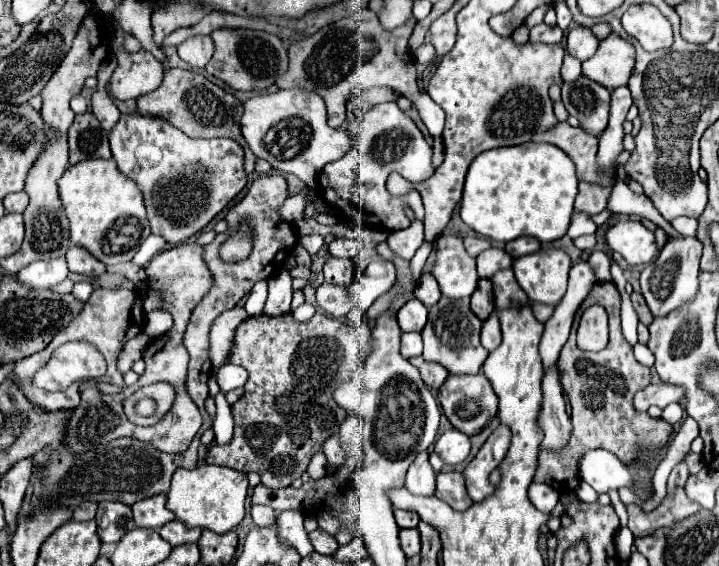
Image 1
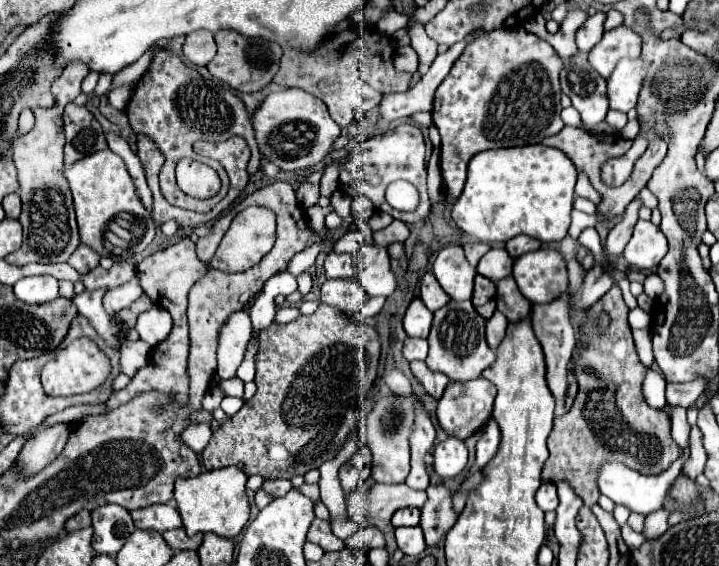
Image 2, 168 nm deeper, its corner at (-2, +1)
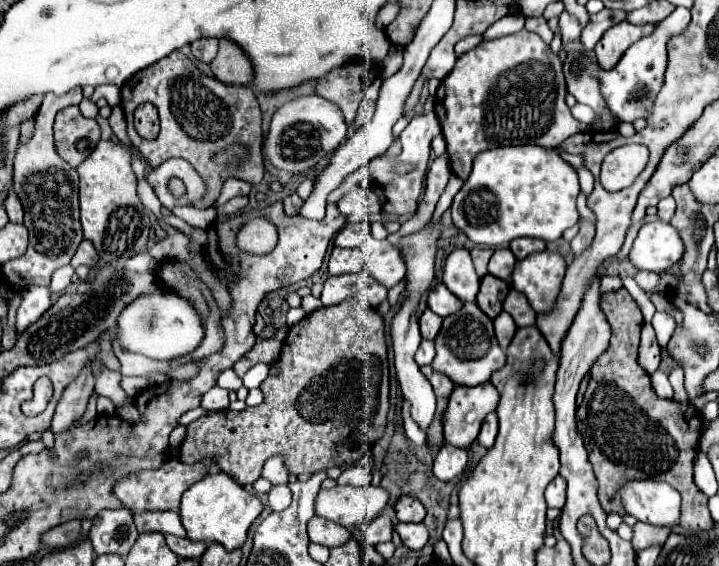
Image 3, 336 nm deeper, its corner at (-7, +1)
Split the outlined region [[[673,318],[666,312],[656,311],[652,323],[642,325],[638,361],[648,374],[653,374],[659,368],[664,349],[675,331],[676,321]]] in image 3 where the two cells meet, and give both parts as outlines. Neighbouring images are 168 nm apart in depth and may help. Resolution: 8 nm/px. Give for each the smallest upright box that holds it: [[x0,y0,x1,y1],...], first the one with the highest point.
[[652,311,676,349],[638,323,664,374]]

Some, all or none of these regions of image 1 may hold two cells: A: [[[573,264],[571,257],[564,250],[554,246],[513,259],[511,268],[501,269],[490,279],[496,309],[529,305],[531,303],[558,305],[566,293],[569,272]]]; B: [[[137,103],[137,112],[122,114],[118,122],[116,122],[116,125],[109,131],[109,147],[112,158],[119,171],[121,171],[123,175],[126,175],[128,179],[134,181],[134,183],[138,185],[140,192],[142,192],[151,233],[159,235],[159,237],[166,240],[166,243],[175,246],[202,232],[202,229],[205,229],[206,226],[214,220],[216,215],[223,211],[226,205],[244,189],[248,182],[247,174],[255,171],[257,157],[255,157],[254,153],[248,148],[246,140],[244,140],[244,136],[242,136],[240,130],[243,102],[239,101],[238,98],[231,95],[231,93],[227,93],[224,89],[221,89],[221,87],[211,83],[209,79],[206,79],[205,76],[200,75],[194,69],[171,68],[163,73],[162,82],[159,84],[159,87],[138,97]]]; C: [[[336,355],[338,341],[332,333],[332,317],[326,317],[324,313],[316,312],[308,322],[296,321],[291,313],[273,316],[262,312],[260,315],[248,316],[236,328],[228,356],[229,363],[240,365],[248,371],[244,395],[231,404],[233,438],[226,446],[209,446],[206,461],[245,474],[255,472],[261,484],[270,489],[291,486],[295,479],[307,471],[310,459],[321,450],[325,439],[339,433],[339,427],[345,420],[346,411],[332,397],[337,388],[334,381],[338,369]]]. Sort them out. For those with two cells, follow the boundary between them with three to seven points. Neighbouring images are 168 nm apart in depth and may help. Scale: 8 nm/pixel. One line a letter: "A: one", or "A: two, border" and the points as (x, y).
A: two, border (511, 267), (515, 280), (531, 302)
B: two, border (136, 112), (163, 116), (190, 137), (232, 138), (243, 150), (242, 167), (246, 174)
C: one

